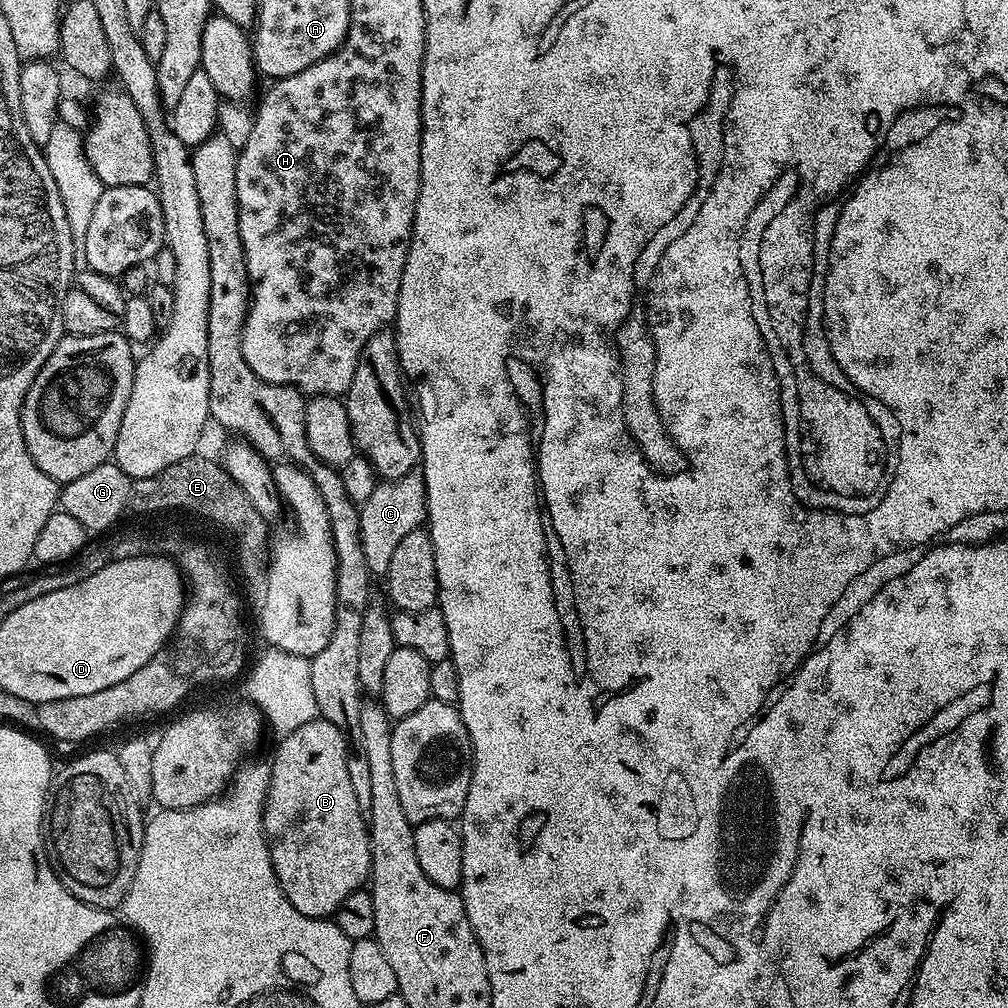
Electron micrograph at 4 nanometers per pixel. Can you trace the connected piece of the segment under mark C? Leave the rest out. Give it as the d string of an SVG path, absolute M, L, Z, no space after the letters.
M413 470L402 474L402 478L380 480L374 494L370 494L370 498L366 498L366 502L359 505L359 509L360 537L362 550L366 553L366 566L373 577L387 577L394 549L402 543L402 538L406 538L406 534L410 534L410 530L425 523L428 507L423 471Z

